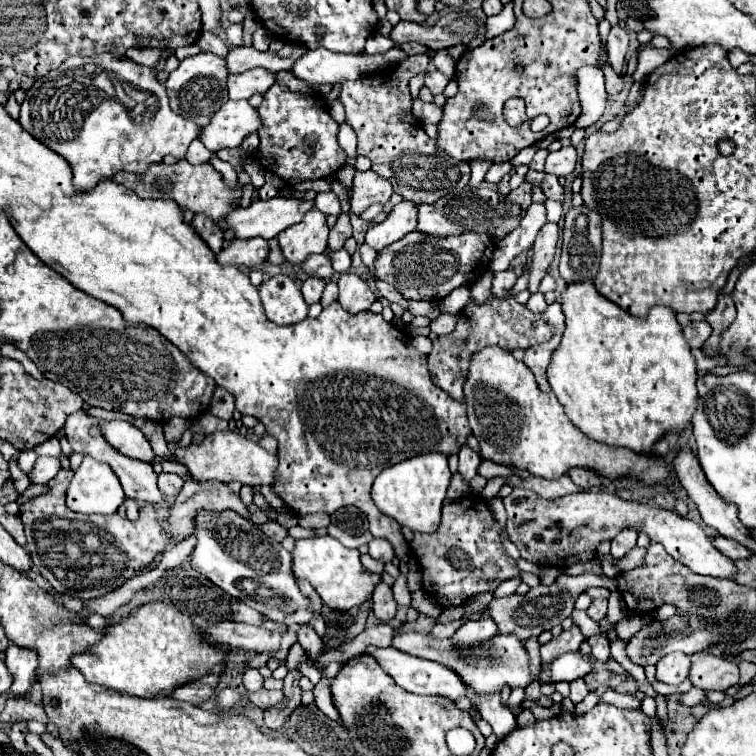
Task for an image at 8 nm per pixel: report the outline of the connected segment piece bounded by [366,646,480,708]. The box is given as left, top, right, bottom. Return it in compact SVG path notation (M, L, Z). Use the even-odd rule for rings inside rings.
M368 646L366 648L368 654L372 654L378 664L396 680L396 684L400 684L406 692L412 694L438 694L438 696L446 696L450 700L458 700L458 698L468 698L472 702L472 708L476 708L476 698L480 698L480 694L474 694L472 688L468 688L464 684L464 680L460 680L460 676L456 676L456 672L452 672L450 668L444 668L444 664L436 664L432 660L424 660L424 658L414 658L410 654L398 652L396 648L376 648L376 646Z

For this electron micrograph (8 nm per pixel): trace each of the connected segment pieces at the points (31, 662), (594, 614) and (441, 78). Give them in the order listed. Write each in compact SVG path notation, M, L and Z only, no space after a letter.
M10 644L10 648L6 650L6 666L14 680L10 688L12 696L26 696L36 684L36 666L38 666L36 652L16 648L14 644Z
M594 598L592 600L592 604L590 604L590 608L586 610L586 614L592 618L592 620L602 620L604 616L606 616L606 604L608 604L608 600L606 598Z
M434 70L434 72L428 72L428 74L426 74L426 80L424 80L424 84L430 88L432 96L436 96L436 94L442 94L448 82L450 82L450 80L448 80L448 76L444 76L444 74L442 74L442 72L438 72L438 70Z

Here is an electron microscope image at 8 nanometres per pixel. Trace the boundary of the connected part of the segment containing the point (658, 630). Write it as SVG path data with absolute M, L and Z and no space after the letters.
M672 616L668 622L664 622L664 624L652 622L650 626L642 628L636 636L632 636L632 640L626 646L626 654L638 666L656 664L662 656L676 652L676 650L686 652L686 654L702 652L704 648L716 644L716 640L720 640L720 634L722 634L720 628L712 628L712 624L704 624L704 620L700 620L696 616Z

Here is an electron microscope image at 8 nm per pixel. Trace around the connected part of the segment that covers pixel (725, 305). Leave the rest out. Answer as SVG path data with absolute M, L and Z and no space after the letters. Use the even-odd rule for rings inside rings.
M720 294L716 308L706 314L706 322L712 326L712 336L704 344L704 350L708 354L716 350L720 334L724 332L724 328L728 328L728 324L732 324L734 318L736 318L736 306L732 300L732 294Z

